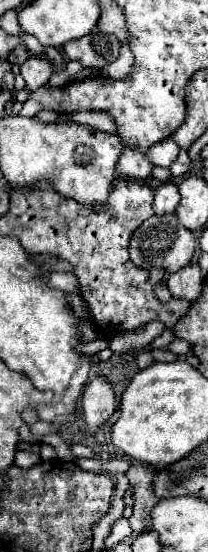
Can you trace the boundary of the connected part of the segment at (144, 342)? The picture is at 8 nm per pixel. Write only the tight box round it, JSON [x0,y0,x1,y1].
[111,321,165,353]

